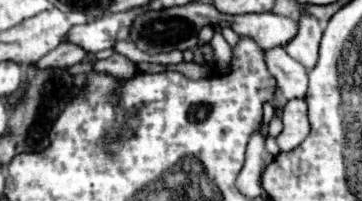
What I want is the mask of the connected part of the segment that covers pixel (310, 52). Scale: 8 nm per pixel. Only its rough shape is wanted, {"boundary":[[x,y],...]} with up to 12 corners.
{"boundary":[[300,18],[300,32],[286,52],[306,70],[318,62],[322,24]]}

